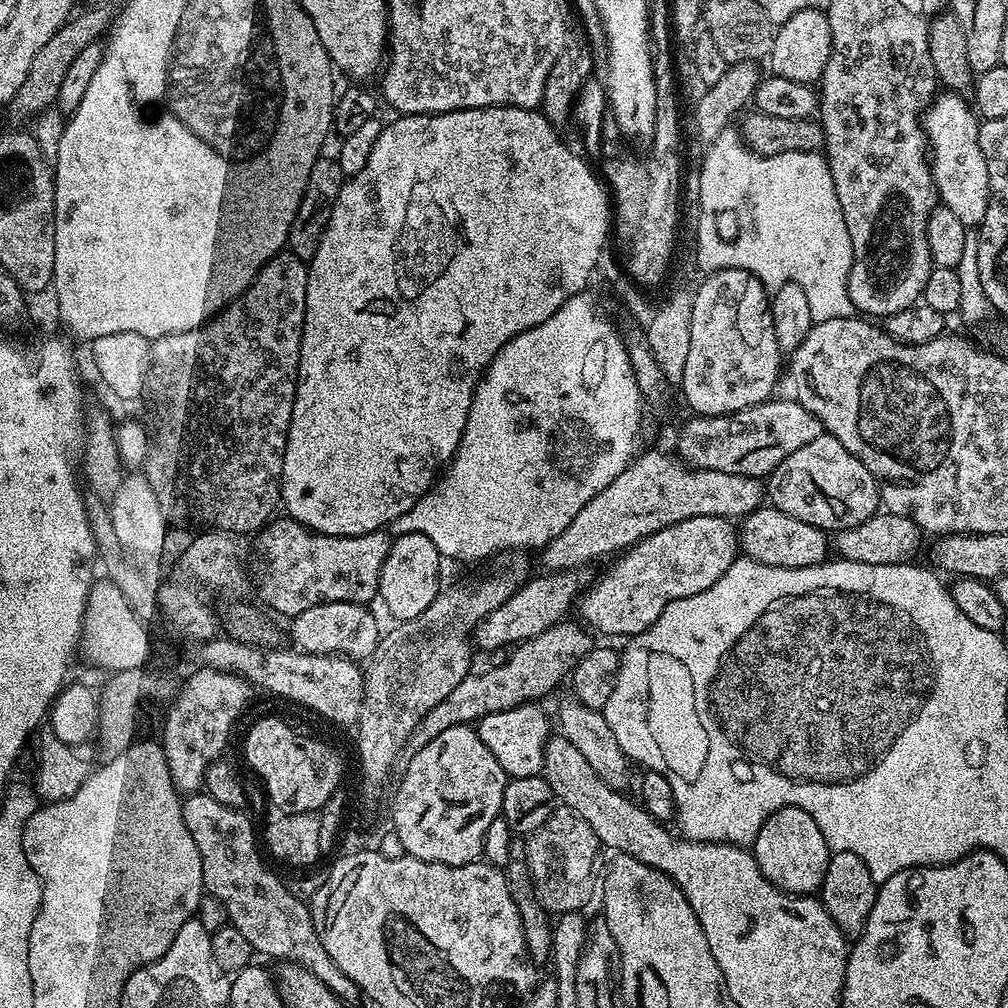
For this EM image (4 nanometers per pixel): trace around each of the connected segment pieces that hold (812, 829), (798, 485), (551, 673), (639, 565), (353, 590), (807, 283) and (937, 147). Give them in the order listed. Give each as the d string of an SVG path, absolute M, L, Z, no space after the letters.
M783 808L770 814L762 830L758 830L758 838L750 845L750 851L756 857L762 874L776 888L793 894L819 893L830 849L826 838L822 838L822 830L818 830L818 822L814 822L806 810Z
M827 434L814 438L814 442L810 442L810 446L802 446L802 450L794 450L790 458L783 460L770 473L766 480L766 496L771 507L782 510L782 514L790 514L798 518L798 522L806 522L832 534L844 532L866 522L876 515L881 507L880 486L870 474L870 470L866 470L866 466L862 466L862 462L854 458L854 454L850 454L850 450L842 446L842 442L838 442L838 438Z
M561 622L550 626L550 630L542 630L538 638L530 638L523 644L515 645L507 653L508 660L502 661L497 668L492 668L481 676L470 674L462 682L458 682L458 686L454 686L454 690L450 690L450 694L442 698L442 702L438 702L438 706L434 706L434 710L430 710L430 714L426 714L422 722L418 722L418 726L414 726L410 738L404 743L403 755L412 756L422 750L426 742L438 738L442 730L450 730L450 726L455 724L471 725L481 720L487 712L510 710L519 704L543 701L547 692L554 691L563 680L565 683L571 677L590 649L589 633L579 623L568 623Z
M703 516L674 522L674 526L666 526L650 534L646 539L633 544L623 554L617 555L611 561L613 564L601 576L599 573L593 579L579 597L578 612L580 608L581 616L579 619L593 633L601 632L604 636L631 638L642 634L650 626L654 626L654 622L658 622L662 610L666 610L670 602L678 598L690 598L694 594L702 594L702 590L710 590L710 586L714 586L714 582L718 582L718 578L722 578L726 570L730 570L732 563L738 559L739 552L738 528L727 516Z
M276 518L265 524L255 537L256 552L264 559L260 596L264 599L265 609L273 608L278 615L291 618L302 614L302 610L310 610L310 606L318 606L322 602L354 602L371 605L377 599L379 572L392 544L387 531L381 530L361 536L328 536L324 532L314 532L294 519L283 519Z
M730 126L715 143L707 145L704 161L700 164L700 220L704 223L704 237L700 240L700 249L696 252L696 260L700 263L701 273L717 272L727 268L745 268L763 282L765 289L775 290L784 284L802 286L806 298L810 298L810 314L815 323L821 324L830 318L846 318L853 315L854 309L848 293L848 275L852 269L852 243L850 230L846 230L846 218L842 214L842 206L838 206L838 194L834 190L834 178L828 169L827 159L820 152L787 152L777 156L760 156L753 152L735 127Z
M944 90L929 104L922 123L925 137L930 145L932 177L936 183L939 203L950 209L968 229L975 229L986 218L990 198L990 178L986 174L986 158L982 158L982 146L980 145L981 121L963 95Z

